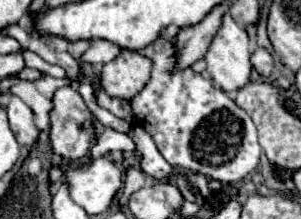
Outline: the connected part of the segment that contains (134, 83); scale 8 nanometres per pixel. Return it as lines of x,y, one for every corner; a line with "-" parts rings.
122,51
114,61
106,63
100,73
100,85
110,97
130,101
150,81
152,61
136,51

